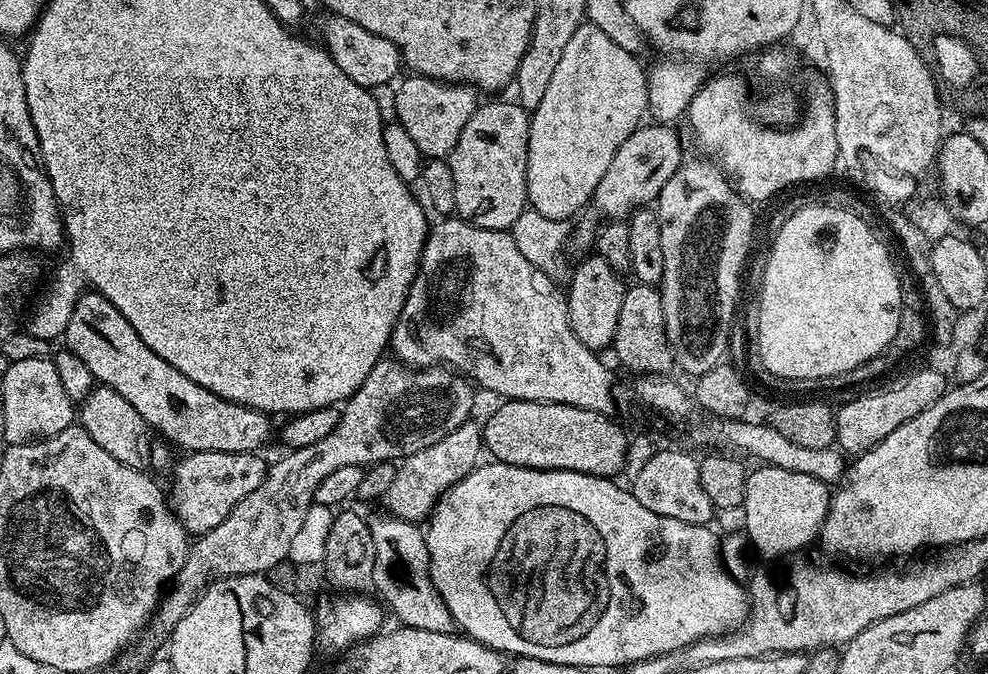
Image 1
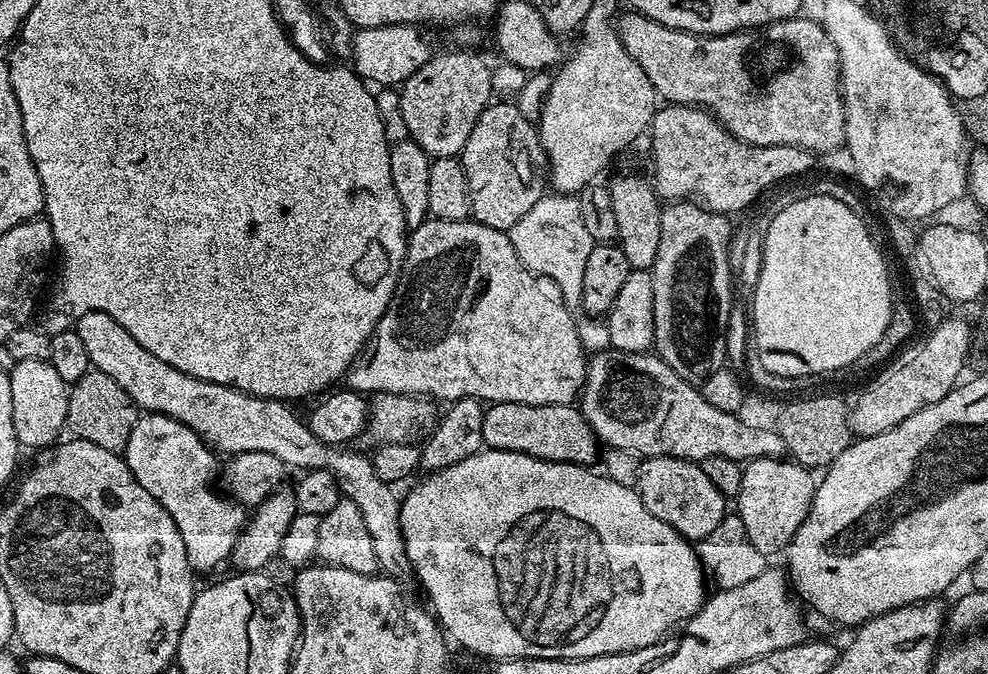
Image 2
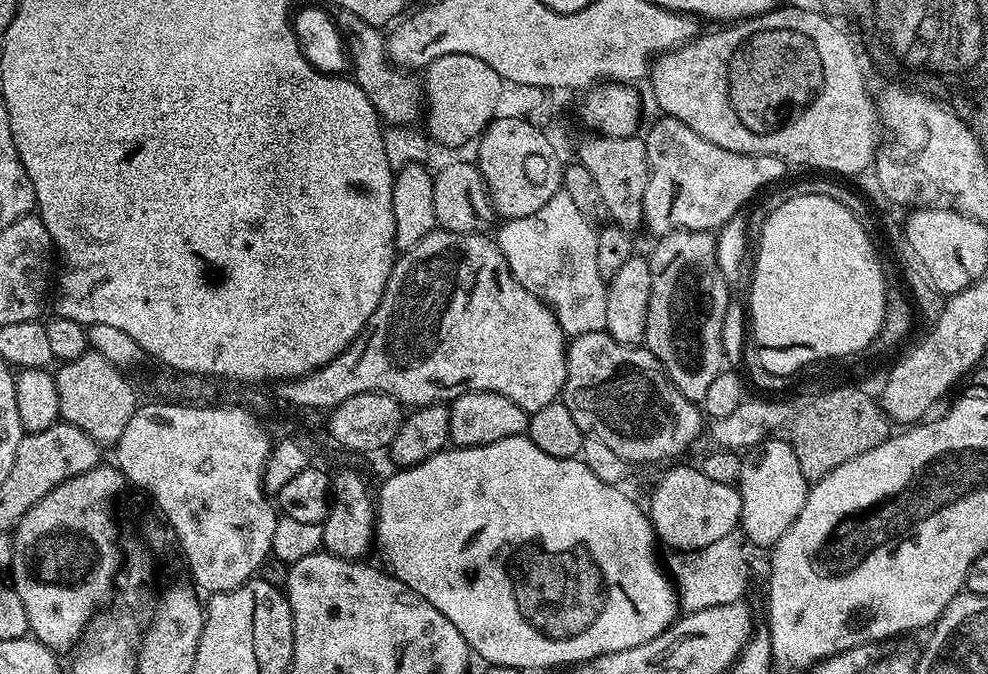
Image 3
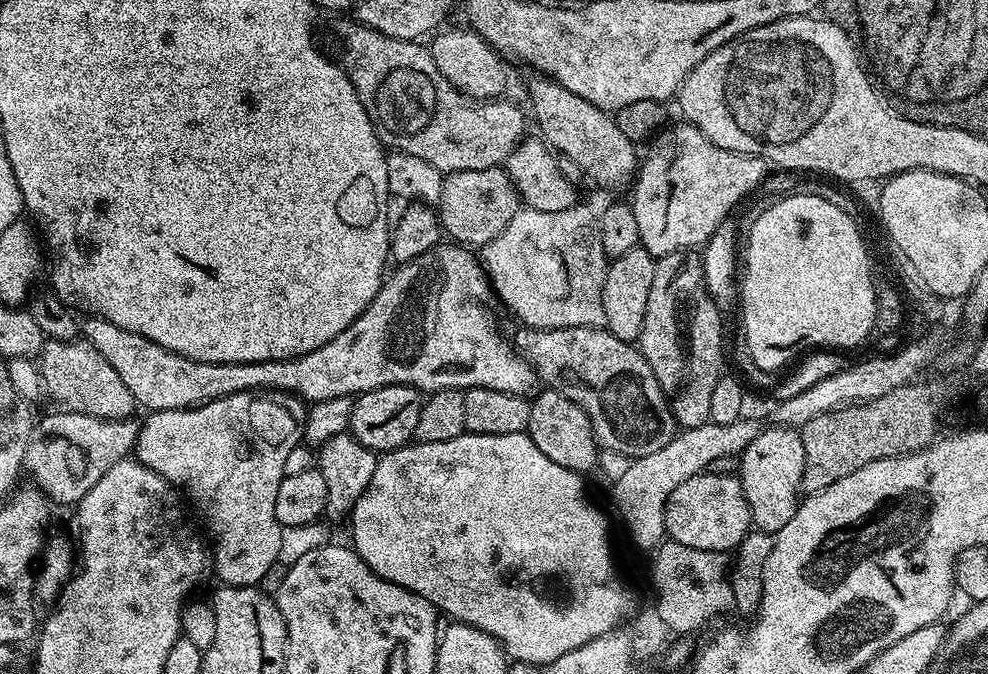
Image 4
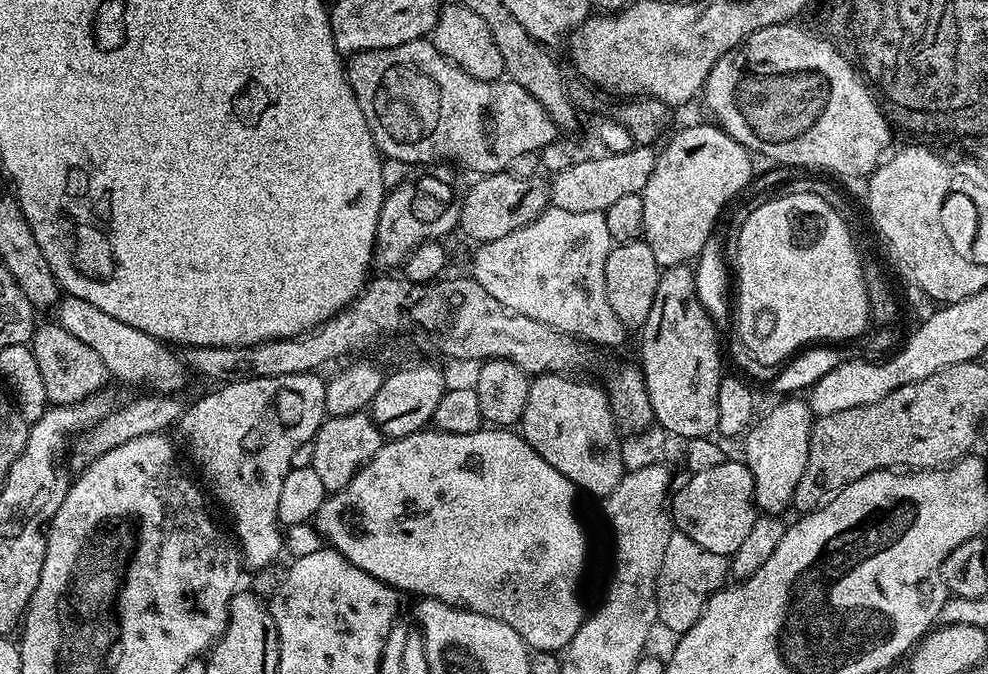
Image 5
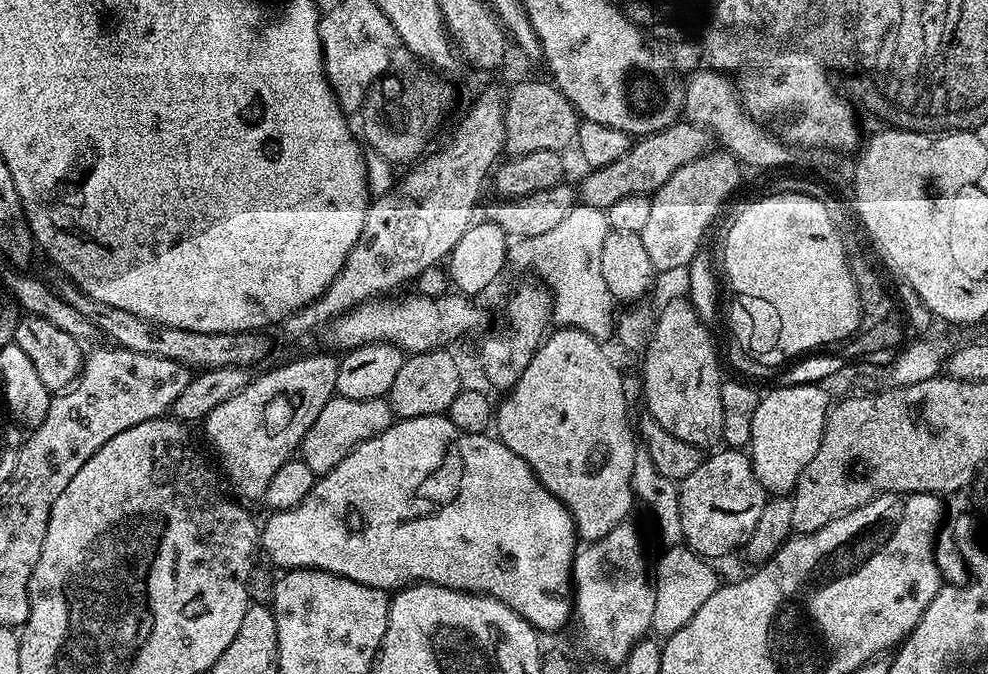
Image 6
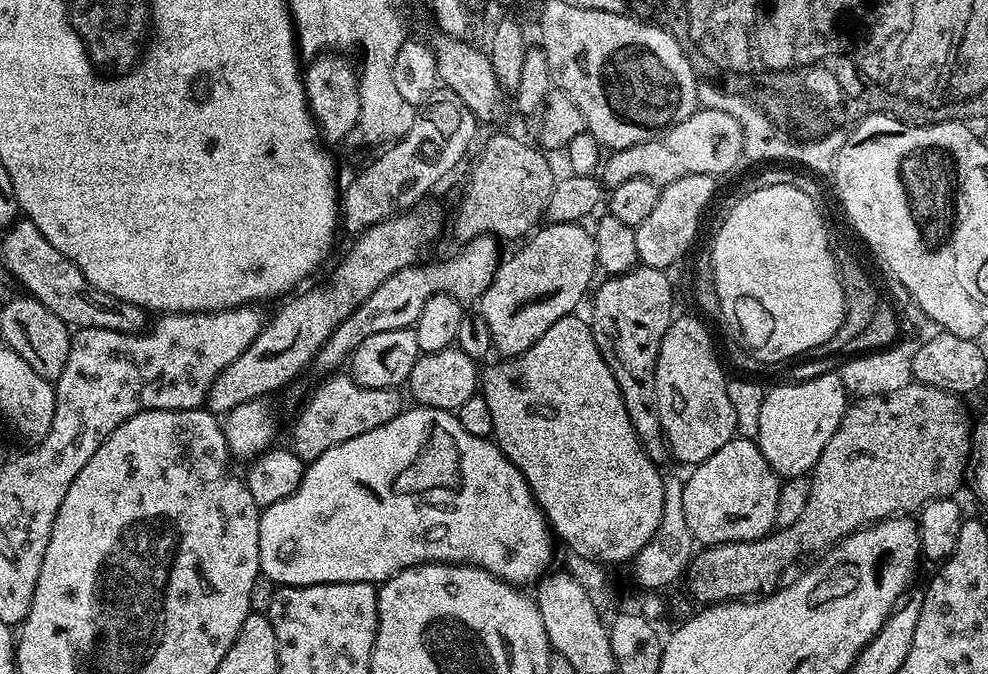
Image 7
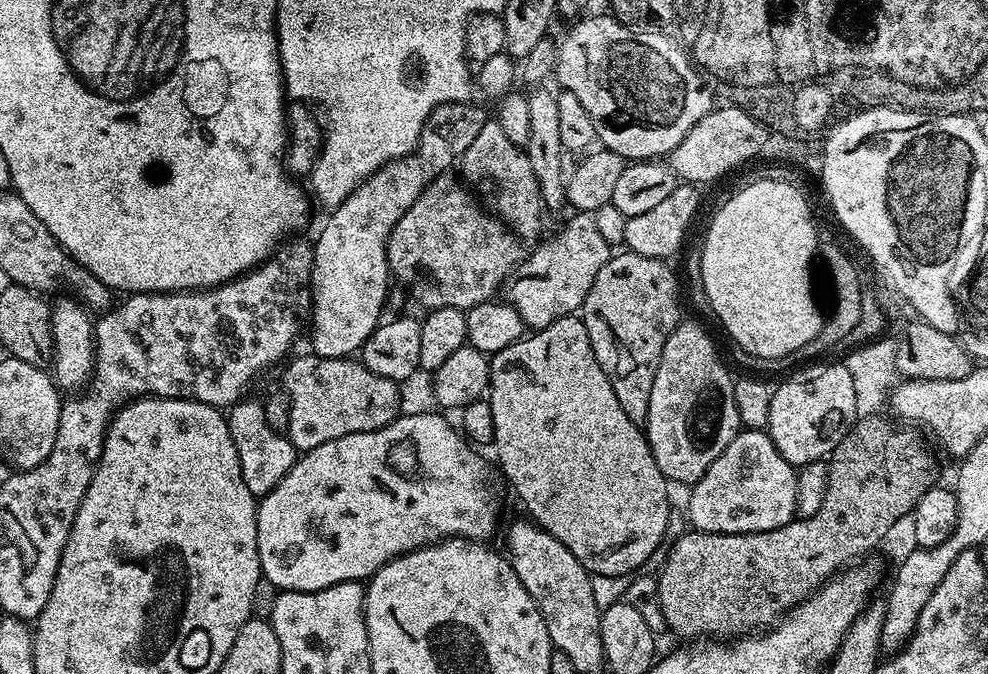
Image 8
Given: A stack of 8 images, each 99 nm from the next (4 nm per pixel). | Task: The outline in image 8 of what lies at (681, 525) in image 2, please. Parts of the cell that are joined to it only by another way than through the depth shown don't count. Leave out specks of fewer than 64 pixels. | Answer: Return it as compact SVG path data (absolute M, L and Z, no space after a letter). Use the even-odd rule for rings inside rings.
M741 430L737 432L735 438L730 442L730 446L726 446L726 450L722 450L722 454L718 454L718 458L714 458L714 462L710 462L710 470L706 470L706 474L702 474L702 478L697 484L691 485L688 496L688 516L692 519L691 527L697 532L721 532L722 534L746 534L747 532L769 532L775 528L786 526L796 516L796 474L797 469L790 463L786 462L786 458L782 458L782 454L778 454L778 446L774 446L774 442L764 430Z

